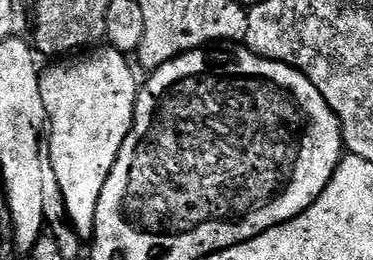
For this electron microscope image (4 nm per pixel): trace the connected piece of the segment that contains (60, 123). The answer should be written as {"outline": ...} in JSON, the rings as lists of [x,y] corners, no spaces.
{"outline":[[[103,48],[92,49],[70,60],[56,61],[39,75],[41,100],[45,104],[49,123],[49,142],[51,138],[49,153],[53,172],[57,172],[57,184],[61,184],[61,196],[65,196],[65,218],[75,225],[77,233],[87,235],[95,228],[97,200],[101,200],[101,188],[105,188],[105,180],[109,180],[109,172],[113,172],[113,164],[131,131],[137,97],[137,82],[135,86],[135,74],[127,63],[130,62],[128,55],[110,48],[99,49]]]}

